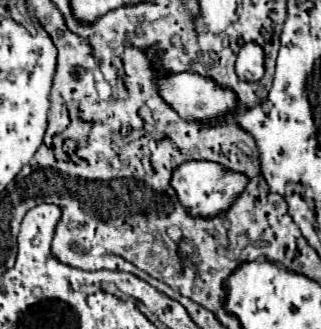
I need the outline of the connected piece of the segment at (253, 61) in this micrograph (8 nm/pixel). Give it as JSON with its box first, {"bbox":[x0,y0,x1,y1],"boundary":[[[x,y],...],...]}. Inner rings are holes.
{"bbox":[235,41,265,81],"boundary":[[[255,41],[245,43],[237,55],[237,63],[235,63],[237,75],[241,81],[259,81],[265,73],[265,53],[263,47]]]}

